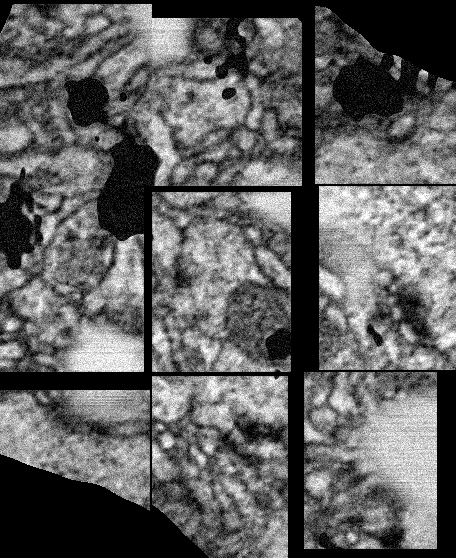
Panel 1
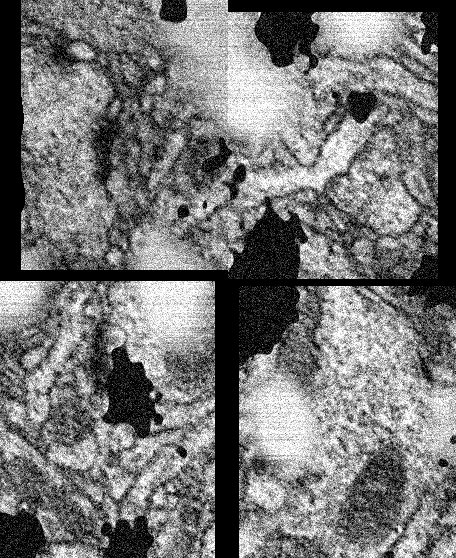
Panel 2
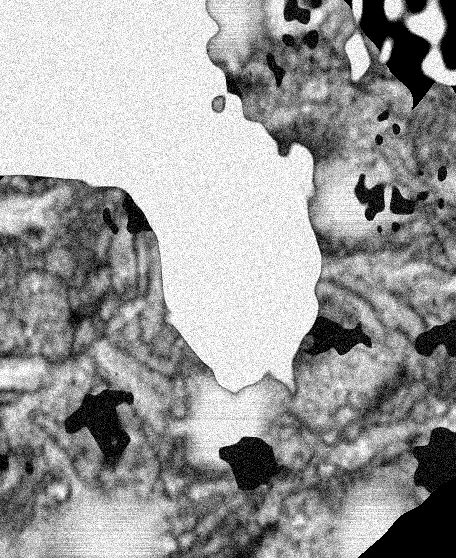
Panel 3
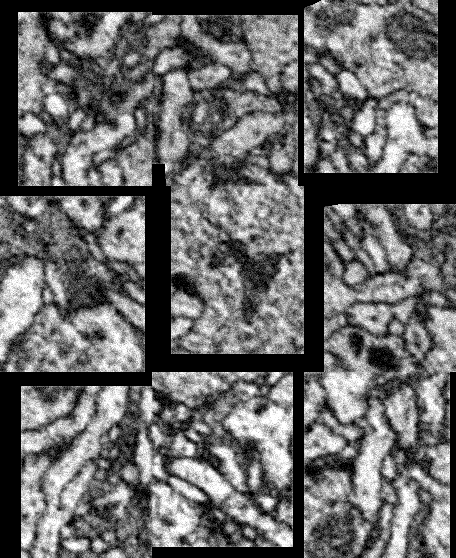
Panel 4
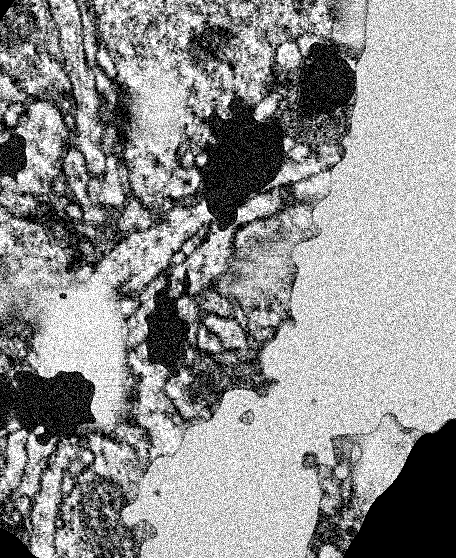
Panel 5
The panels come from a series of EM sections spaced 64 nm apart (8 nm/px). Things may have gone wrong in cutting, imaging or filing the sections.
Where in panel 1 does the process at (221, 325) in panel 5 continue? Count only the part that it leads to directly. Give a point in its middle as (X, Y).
(163, 243)

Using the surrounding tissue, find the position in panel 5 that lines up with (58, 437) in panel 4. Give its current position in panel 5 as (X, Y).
(309, 191)

